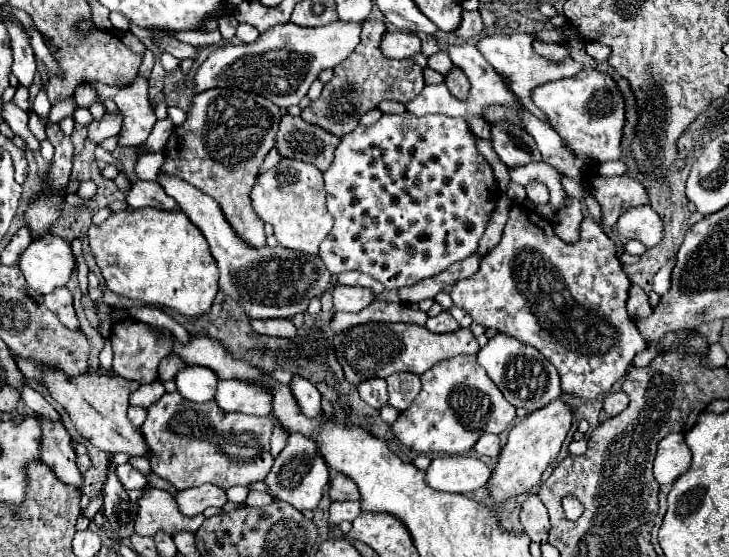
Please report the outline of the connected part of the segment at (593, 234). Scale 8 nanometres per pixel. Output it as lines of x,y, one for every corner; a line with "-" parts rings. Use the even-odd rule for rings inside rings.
513,205
509,209
509,219
503,227
499,245
481,259
477,273
457,281
449,295
457,307
473,317
475,323
513,335
515,339
537,347
537,351
549,357
559,371
561,389
565,393
579,395
583,399
595,399
597,395
607,393
613,383
625,375
633,357
645,349
645,341
625,309
629,287
631,281
623,271
623,265
617,261
617,249
613,241
591,217
581,221
579,241
565,243
555,233
551,221

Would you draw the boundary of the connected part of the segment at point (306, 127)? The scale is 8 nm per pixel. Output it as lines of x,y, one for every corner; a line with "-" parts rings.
283,115
277,133
277,149
283,157
301,159
305,163
313,163
321,171
327,171
337,145
339,137
333,133
305,123
301,117

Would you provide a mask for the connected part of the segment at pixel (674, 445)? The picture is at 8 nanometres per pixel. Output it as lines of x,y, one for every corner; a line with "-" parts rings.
669,433
661,439
653,463
653,477
659,485
673,483
691,467
691,449
681,433

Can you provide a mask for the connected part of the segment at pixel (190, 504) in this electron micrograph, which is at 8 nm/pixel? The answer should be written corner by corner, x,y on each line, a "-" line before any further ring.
207,483
207,485
177,491
175,501
183,515
195,517
203,513
207,507
223,507
227,503
227,495
225,495
225,489

